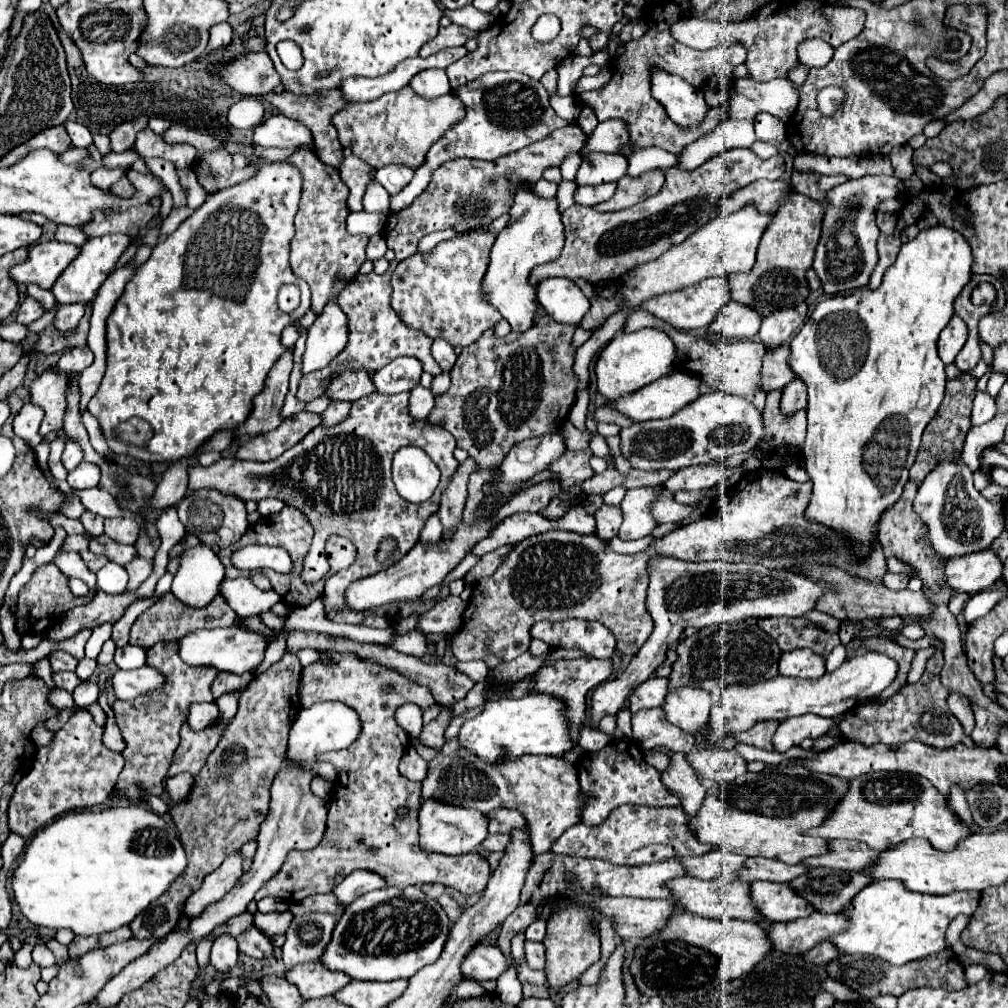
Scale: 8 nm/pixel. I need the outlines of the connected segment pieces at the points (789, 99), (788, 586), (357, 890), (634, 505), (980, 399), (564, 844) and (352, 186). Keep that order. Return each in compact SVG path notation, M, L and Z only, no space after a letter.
M751 78L735 80L735 84L731 88L731 100L729 100L729 122L721 122L717 128L713 128L711 132L703 134L701 138L697 138L689 146L685 146L685 150L681 150L675 166L681 166L685 172L689 172L689 170L695 170L701 164L705 164L709 158L723 154L727 150L751 148L751 144L757 140L755 132L753 132L757 114L767 112L767 114L787 122L793 116L793 112L797 110L797 104L799 104L799 90L787 78L777 78L777 80L769 80L769 82L755 82Z
M657 556L649 562L649 590L647 590L647 612L653 618L653 632L649 636L649 640L645 642L645 646L637 652L637 656L629 662L627 670L615 678L609 680L601 686L597 686L597 690L593 692L593 704L591 704L591 728L597 728L597 722L605 716L605 714L617 714L623 706L625 700L629 698L629 694L647 678L651 678L657 670L659 664L665 662L665 652L669 646L673 646L679 636L683 634L683 630L687 626L695 626L695 628L705 628L705 626L713 626L713 624L725 624L725 622L741 622L747 618L777 618L777 616L785 616L785 618L797 618L803 616L807 612L811 612L815 608L817 598L825 592L825 586L815 584L813 580L787 572L787 570L771 570L765 568L761 564L747 564L747 562L683 562L683 560L675 560L675 558L665 558L665 556Z
M355 870L349 876L345 876L345 880L337 884L337 888L333 888L333 894L337 896L339 902L351 904L361 894L367 894L379 888L385 888L385 880L379 874L369 872L369 870Z
M660 486L627 490L621 502L623 524L617 534L621 540L637 540L637 538L643 538L645 534L651 534L651 530L657 524L651 516L649 506L660 492Z
M977 392L977 398L973 402L973 412L971 412L971 426L981 426L989 422L997 414L995 402L989 398L987 392Z
M617 806L609 818L599 826L577 824L563 832L563 836L553 844L555 854L581 856L581 858L601 858L611 864L637 866L669 860L673 856L701 856L713 846L699 844L687 828L687 814L683 808L647 808L647 806Z
M347 156L339 168L341 179L349 188L347 205L351 212L363 209L362 197L366 186L375 178L375 169L363 162L357 156Z

